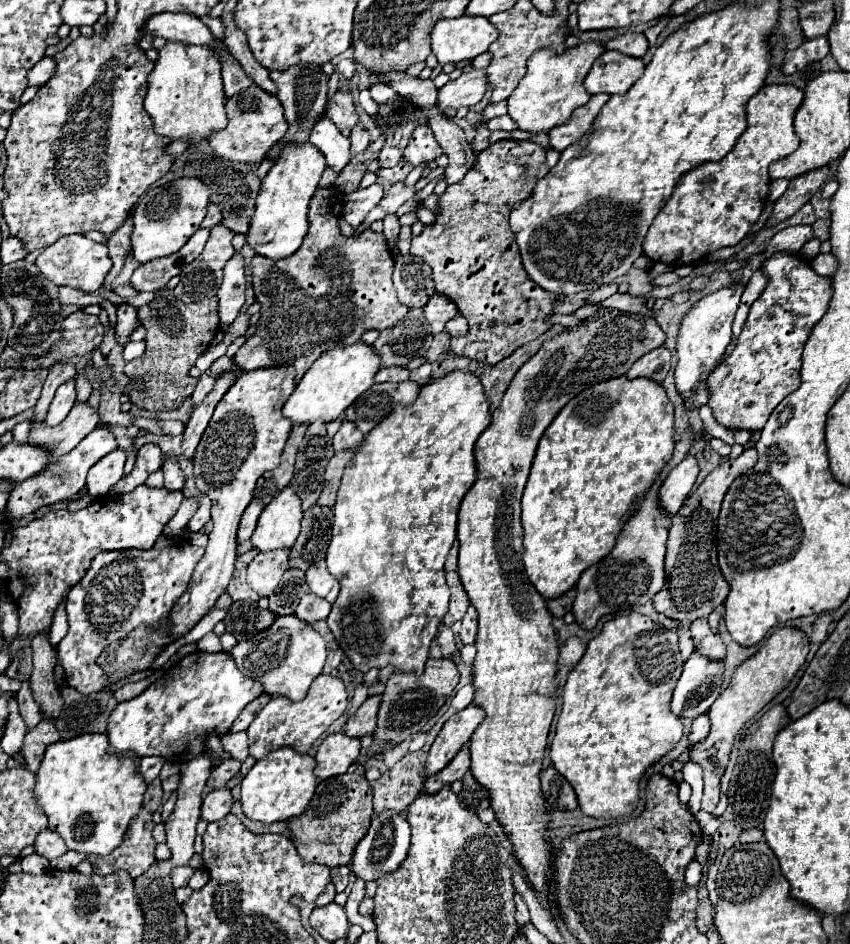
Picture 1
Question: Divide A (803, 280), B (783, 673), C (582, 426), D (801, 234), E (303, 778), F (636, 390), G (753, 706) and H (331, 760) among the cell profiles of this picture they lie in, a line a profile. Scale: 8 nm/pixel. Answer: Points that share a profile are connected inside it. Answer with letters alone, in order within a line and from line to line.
A
B G
C F
D
E
H

